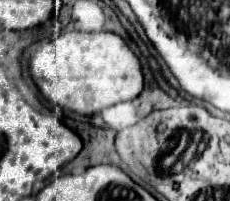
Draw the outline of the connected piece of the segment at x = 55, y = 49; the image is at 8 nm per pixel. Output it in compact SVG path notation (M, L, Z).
M61 31L51 41L45 41L41 49L31 59L31 75L41 89L41 93L63 109L75 111L79 115L95 115L105 107L131 101L143 91L143 71L137 55L131 47L115 33L83 33L83 31Z

